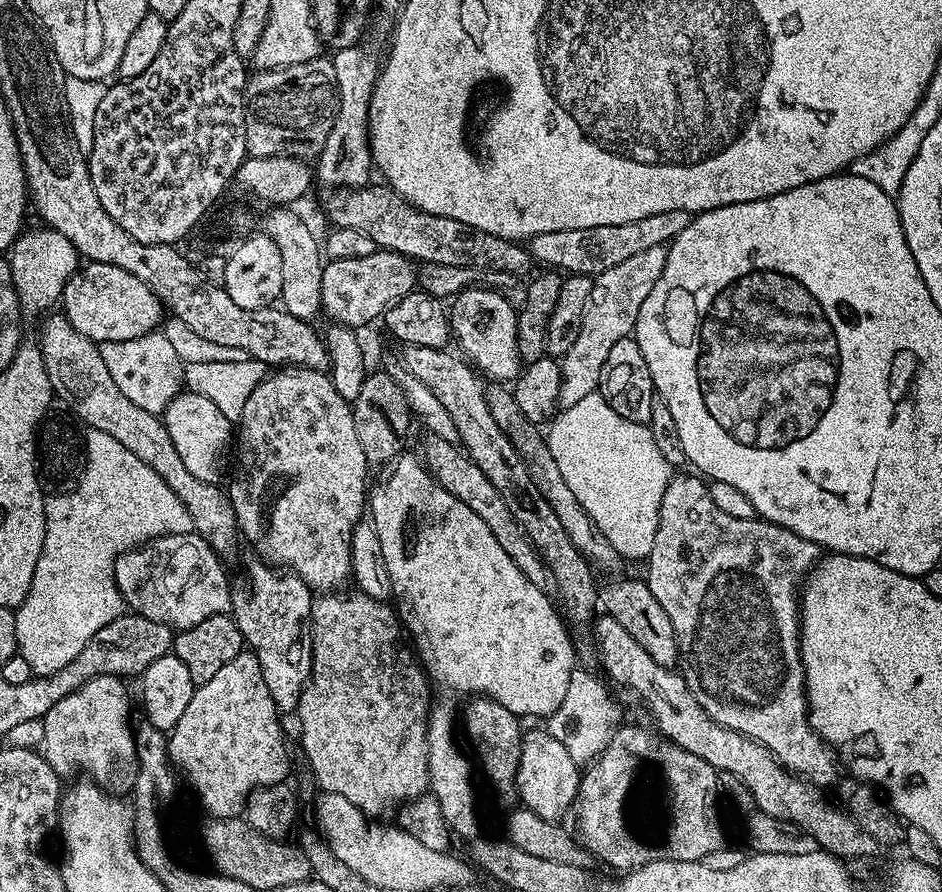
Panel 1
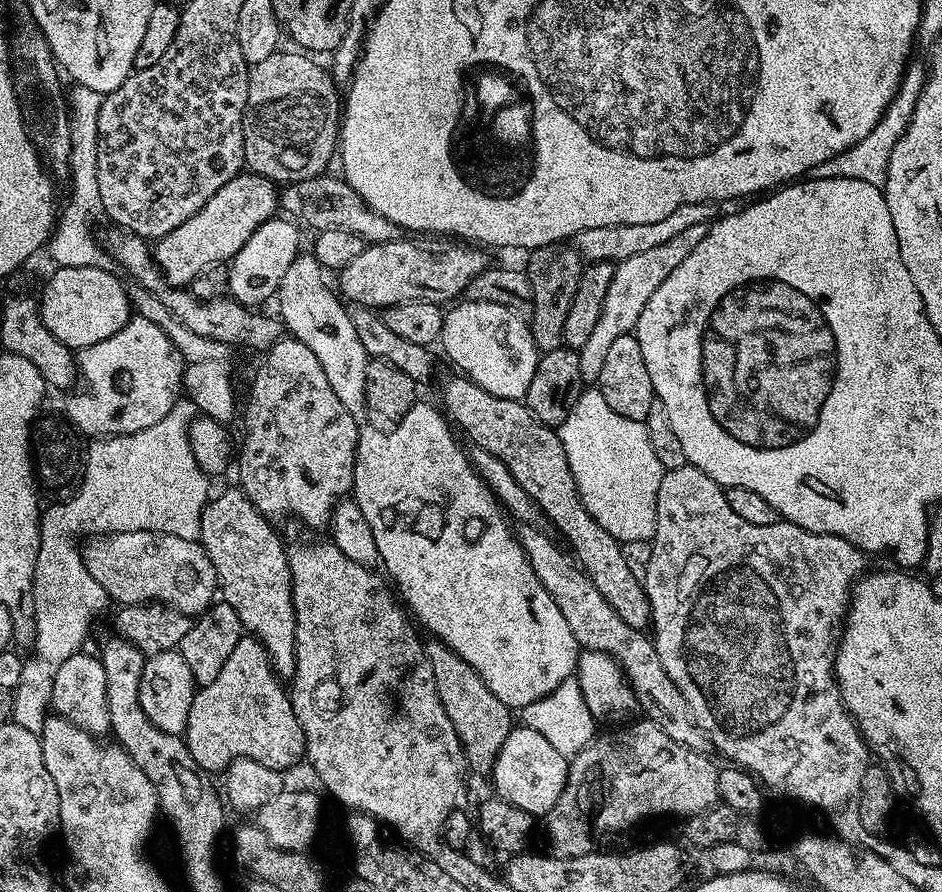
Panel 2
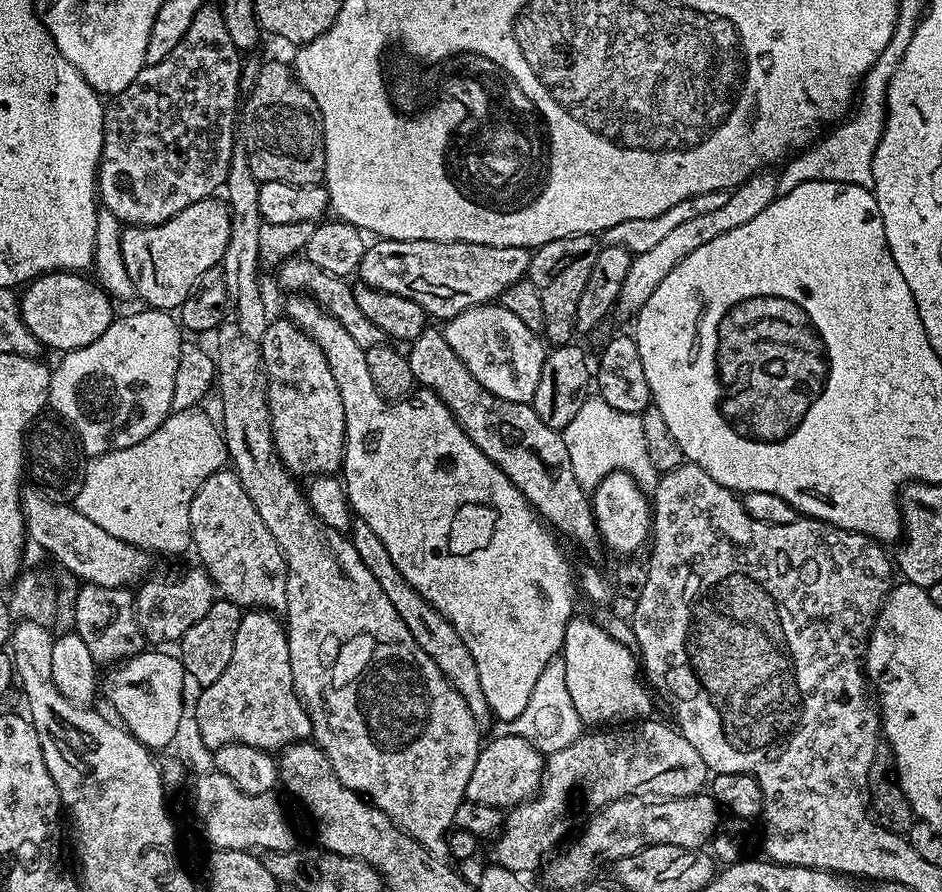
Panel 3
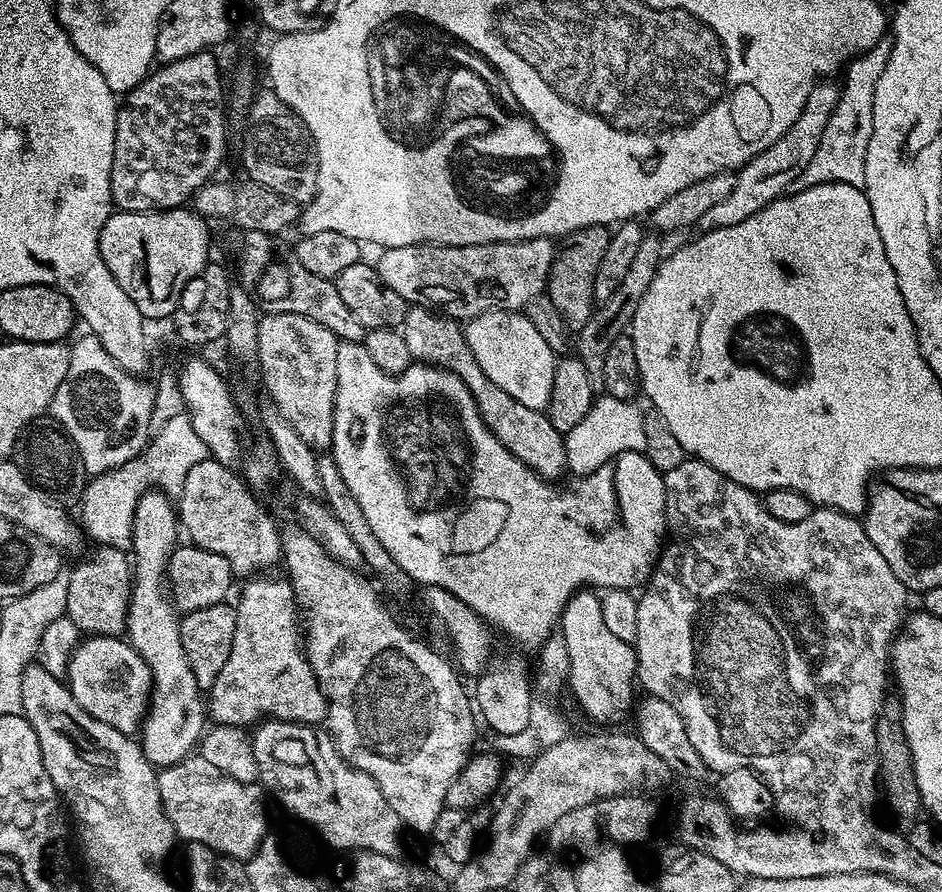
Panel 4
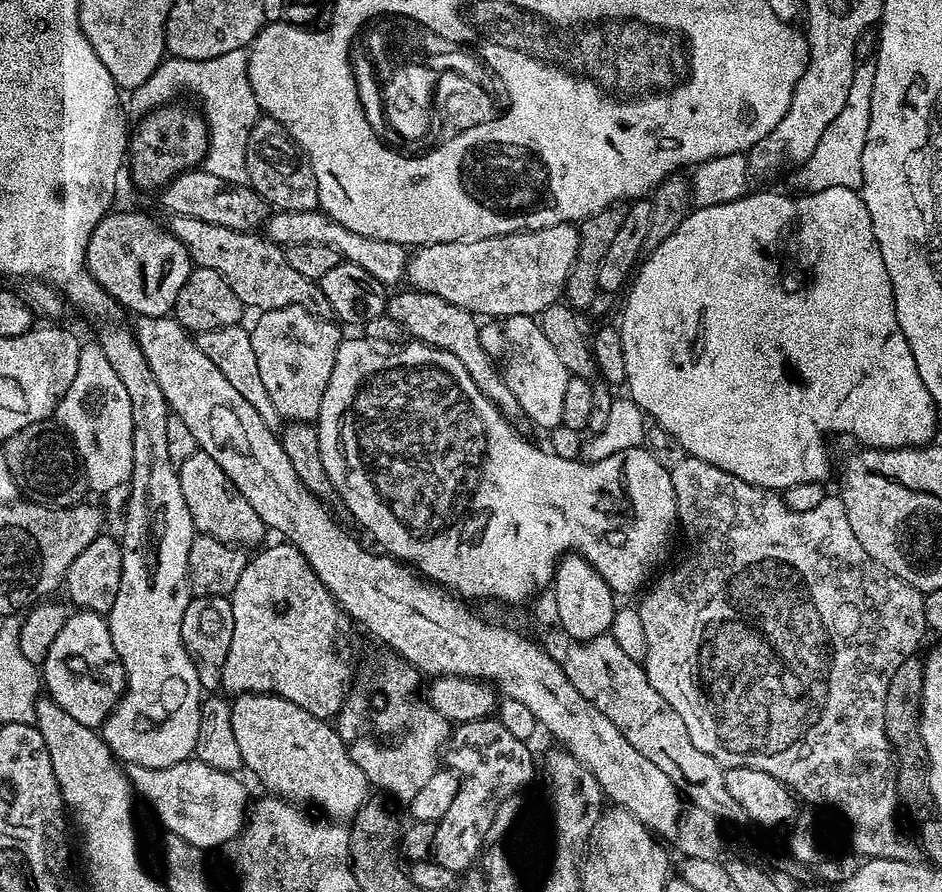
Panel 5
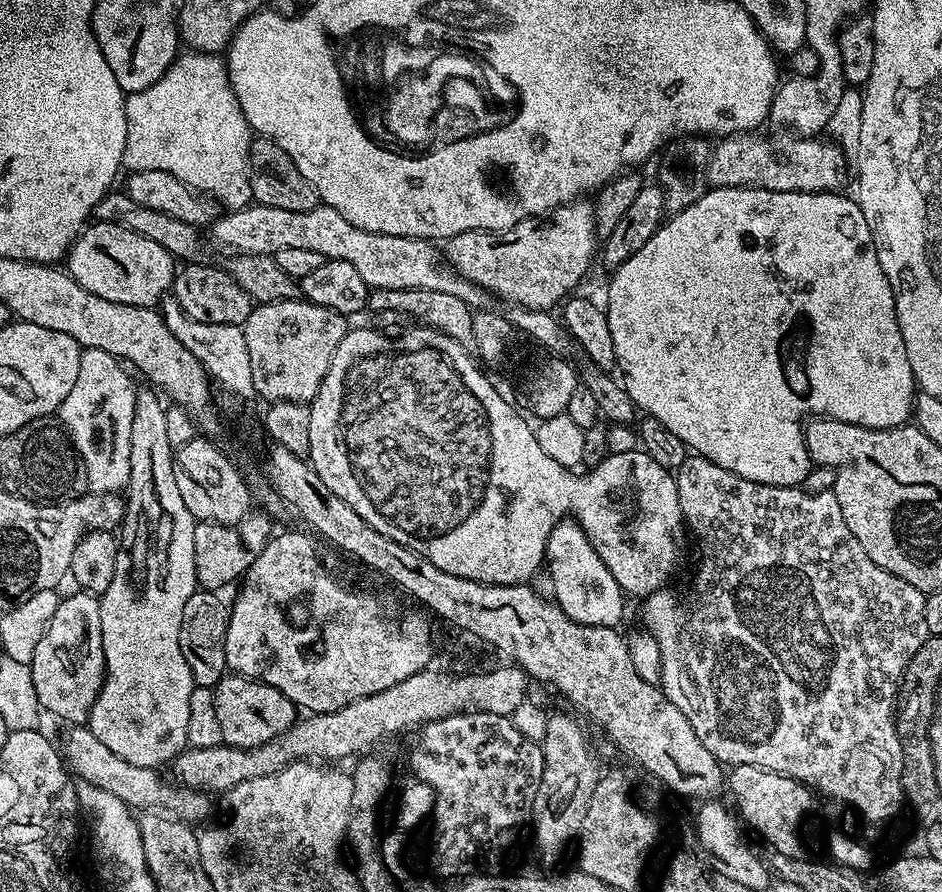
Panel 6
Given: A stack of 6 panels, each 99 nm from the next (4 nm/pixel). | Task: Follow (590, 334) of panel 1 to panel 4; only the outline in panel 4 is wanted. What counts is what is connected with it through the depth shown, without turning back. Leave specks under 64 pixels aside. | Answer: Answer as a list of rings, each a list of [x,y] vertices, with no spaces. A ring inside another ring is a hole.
[[[817,82],[810,90],[810,98],[806,98],[806,106],[802,106],[802,114],[792,123],[790,130],[786,130],[786,134],[782,134],[782,138],[778,138],[778,142],[774,142],[766,150],[762,150],[762,154],[758,154],[749,164],[744,165],[735,173],[734,190],[730,190],[730,195],[723,202],[716,203],[707,214],[702,214],[698,225],[700,232],[712,232],[715,228],[738,226],[738,222],[746,222],[746,218],[750,218],[750,214],[758,214],[758,210],[770,206],[770,202],[781,199],[788,192],[790,182],[794,182],[794,178],[798,178],[798,174],[802,174],[802,170],[806,170],[810,158],[814,158],[814,150],[818,150],[818,142],[822,142],[822,130],[826,130],[826,122],[830,122],[830,114],[834,114],[834,106],[838,106],[840,88],[837,85],[824,83],[828,82]]]

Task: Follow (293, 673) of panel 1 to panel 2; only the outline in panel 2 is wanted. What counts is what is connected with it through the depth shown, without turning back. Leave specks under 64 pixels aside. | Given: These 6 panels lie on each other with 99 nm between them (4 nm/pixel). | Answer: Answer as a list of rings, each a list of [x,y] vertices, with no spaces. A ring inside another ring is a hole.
[[[232,486],[217,496],[215,493],[204,505],[198,539],[216,571],[218,592],[223,603],[234,606],[234,614],[238,614],[245,633],[255,636],[267,650],[277,677],[288,680],[296,672],[296,611],[292,601],[288,549],[285,541],[280,541],[279,534],[272,528],[275,527],[253,506],[250,498],[246,498],[239,487]]]

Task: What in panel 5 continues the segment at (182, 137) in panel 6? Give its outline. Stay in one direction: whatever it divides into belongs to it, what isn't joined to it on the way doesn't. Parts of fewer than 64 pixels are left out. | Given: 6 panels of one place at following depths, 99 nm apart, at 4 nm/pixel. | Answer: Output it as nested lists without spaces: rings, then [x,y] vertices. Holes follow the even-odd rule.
[[[239,48],[230,50],[230,54],[218,54],[218,58],[205,60],[165,58],[154,74],[142,82],[142,86],[131,89],[130,96],[134,107],[151,110],[175,101],[172,99],[179,88],[193,88],[196,91],[204,121],[208,123],[208,153],[202,165],[203,171],[222,178],[227,184],[247,185],[246,142],[261,115],[254,90],[248,81],[248,52]]]

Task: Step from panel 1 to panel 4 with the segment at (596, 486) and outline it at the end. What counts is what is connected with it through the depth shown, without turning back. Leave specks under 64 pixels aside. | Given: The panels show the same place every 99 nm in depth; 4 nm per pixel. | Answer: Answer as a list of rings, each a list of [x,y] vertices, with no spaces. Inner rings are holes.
[[[600,394],[592,401],[590,414],[574,426],[564,436],[566,446],[567,471],[573,477],[585,476],[596,472],[607,460],[612,460],[623,452],[643,452],[646,446],[646,434],[642,430],[644,412],[632,400],[614,398],[607,394]]]

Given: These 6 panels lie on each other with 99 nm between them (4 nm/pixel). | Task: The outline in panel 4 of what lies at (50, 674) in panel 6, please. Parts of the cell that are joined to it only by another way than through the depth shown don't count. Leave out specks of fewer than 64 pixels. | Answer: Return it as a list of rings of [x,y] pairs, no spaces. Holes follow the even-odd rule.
[[[89,636],[81,639],[70,658],[66,683],[74,694],[78,706],[82,706],[82,710],[86,710],[90,718],[98,718],[98,722],[106,722],[106,726],[114,726],[114,730],[119,732],[139,733],[149,715],[150,701],[154,696],[152,671],[127,639],[118,636]]]

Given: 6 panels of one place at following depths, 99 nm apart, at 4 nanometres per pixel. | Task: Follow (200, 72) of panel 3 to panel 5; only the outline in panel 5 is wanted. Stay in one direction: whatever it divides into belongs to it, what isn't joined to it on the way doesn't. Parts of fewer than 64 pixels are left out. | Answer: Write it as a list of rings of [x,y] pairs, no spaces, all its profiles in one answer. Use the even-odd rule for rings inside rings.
[[[161,106],[143,113],[140,125],[131,129],[126,153],[127,171],[132,171],[132,180],[140,188],[163,189],[176,176],[183,172],[199,169],[208,153],[208,123],[204,121],[199,111],[191,112],[188,108],[172,108],[176,106]]]

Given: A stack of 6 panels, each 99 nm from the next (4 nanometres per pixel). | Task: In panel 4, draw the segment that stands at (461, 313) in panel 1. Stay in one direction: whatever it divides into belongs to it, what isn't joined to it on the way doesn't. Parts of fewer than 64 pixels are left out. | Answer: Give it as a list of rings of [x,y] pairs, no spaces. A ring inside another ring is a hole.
[[[486,311],[465,323],[464,336],[478,366],[495,385],[524,406],[547,409],[558,358],[525,313]]]

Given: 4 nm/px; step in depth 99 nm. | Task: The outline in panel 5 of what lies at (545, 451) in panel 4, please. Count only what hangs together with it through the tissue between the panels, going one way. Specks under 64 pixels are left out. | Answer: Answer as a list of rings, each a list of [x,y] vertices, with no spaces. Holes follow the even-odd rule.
[[[408,292],[391,293],[388,296],[386,315],[399,321],[400,326],[413,341],[429,344],[438,350],[446,350],[466,366],[466,374],[474,378],[474,386],[486,394],[486,398],[495,404],[498,411],[509,418],[519,417],[521,410],[519,402],[514,398],[513,391],[501,376],[501,369],[497,367],[491,356],[488,356],[479,340],[481,325],[477,317],[471,312],[462,310],[462,306],[454,306],[454,302],[446,302],[446,298],[438,298],[438,294],[429,292]]]

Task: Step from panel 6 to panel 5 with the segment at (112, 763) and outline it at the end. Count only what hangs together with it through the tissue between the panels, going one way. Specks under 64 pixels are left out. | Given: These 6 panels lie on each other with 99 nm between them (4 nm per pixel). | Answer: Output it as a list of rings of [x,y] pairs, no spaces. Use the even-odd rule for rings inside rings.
[[[197,758],[165,768],[143,768],[134,764],[127,773],[133,789],[148,799],[157,818],[168,827],[167,831],[198,848],[213,850],[223,844],[231,845],[244,827],[250,799],[239,775],[215,769]]]

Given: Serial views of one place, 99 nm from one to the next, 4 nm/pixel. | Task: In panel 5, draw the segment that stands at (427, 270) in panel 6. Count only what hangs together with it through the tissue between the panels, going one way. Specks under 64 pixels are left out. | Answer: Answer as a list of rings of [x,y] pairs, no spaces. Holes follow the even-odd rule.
[[[319,210],[315,212],[273,211],[266,221],[266,235],[268,239],[281,246],[302,243],[318,243],[328,246],[336,250],[347,263],[362,266],[366,274],[370,274],[377,282],[385,286],[396,284],[399,280],[403,281],[406,276],[410,252],[405,245],[354,234],[354,230],[346,230],[346,226],[334,222]]]

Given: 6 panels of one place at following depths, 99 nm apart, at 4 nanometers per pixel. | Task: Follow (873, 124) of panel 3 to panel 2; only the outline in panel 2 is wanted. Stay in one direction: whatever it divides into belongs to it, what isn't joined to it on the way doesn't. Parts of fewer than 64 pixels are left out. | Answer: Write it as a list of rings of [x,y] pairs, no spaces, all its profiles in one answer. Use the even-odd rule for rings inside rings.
[[[915,66],[909,67],[900,82],[900,88],[896,92],[896,96],[888,103],[887,110],[882,114],[878,124],[874,126],[874,130],[870,130],[870,134],[866,134],[866,138],[862,138],[862,142],[852,144],[846,150],[842,150],[842,154],[834,154],[834,158],[814,166],[810,173],[811,179],[858,178],[862,182],[884,185],[888,173],[888,156],[894,150],[898,138],[902,138],[902,134],[914,114],[914,106],[918,102],[925,83],[925,73],[923,71],[919,72]]]

